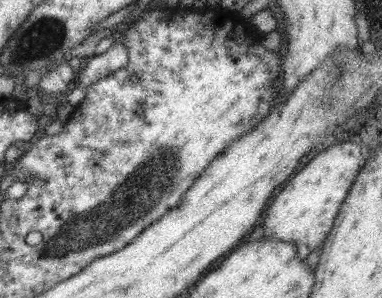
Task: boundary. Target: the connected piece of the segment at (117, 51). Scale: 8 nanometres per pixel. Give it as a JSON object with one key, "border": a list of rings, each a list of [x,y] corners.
{"border":[[[119,42],[111,43],[107,51],[91,56],[84,68],[78,71],[79,87],[86,88],[111,71],[126,67],[127,62],[127,48]]]}

